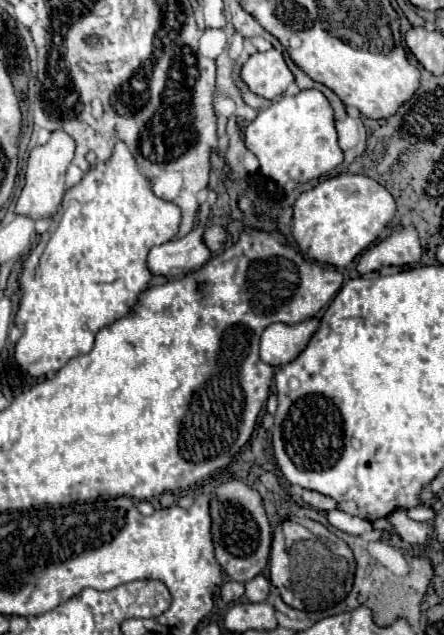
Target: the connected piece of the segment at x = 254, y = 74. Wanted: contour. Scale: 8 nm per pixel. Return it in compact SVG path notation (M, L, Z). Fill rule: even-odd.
M271 48L269 52L255 52L241 68L241 80L249 90L261 98L275 100L283 96L293 82L293 74L287 68L283 54Z

